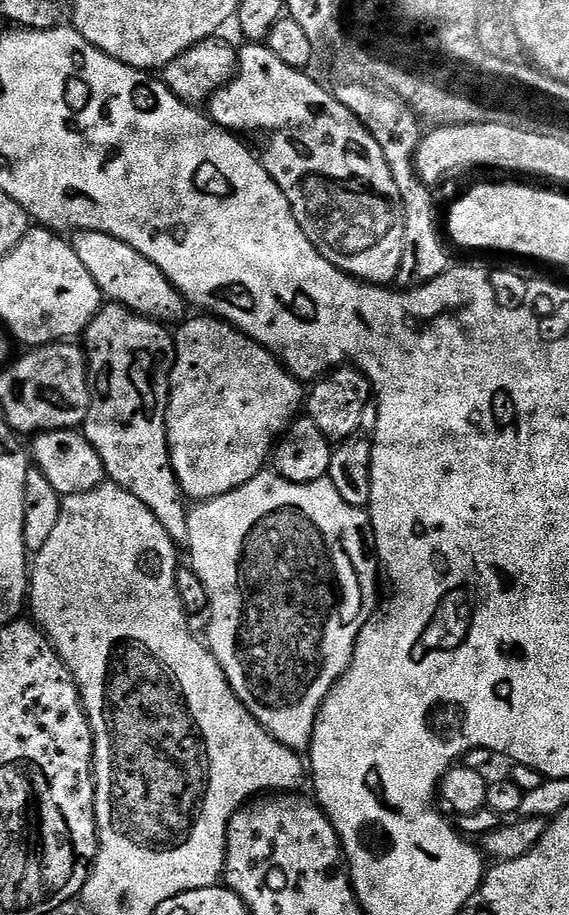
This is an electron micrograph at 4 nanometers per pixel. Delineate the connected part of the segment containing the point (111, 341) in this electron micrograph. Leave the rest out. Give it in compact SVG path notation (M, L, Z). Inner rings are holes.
M113 302L105 303L96 313L96 317L89 322L82 337L82 344L88 357L88 375L92 386L92 409L88 411L88 416L82 425L82 431L84 437L94 446L94 450L98 450L98 458L102 458L105 477L111 483L117 484L122 490L134 494L134 498L138 498L138 502L145 504L154 514L154 518L158 518L158 522L162 522L162 530L166 530L166 534L172 539L173 544L184 546L187 545L188 535L190 534L190 522L188 521L190 504L172 469L172 449L168 447L168 390L172 379L172 364L176 360L176 341L173 333L167 332L164 328L167 327L161 321L140 316L137 312L131 312L126 306Z

